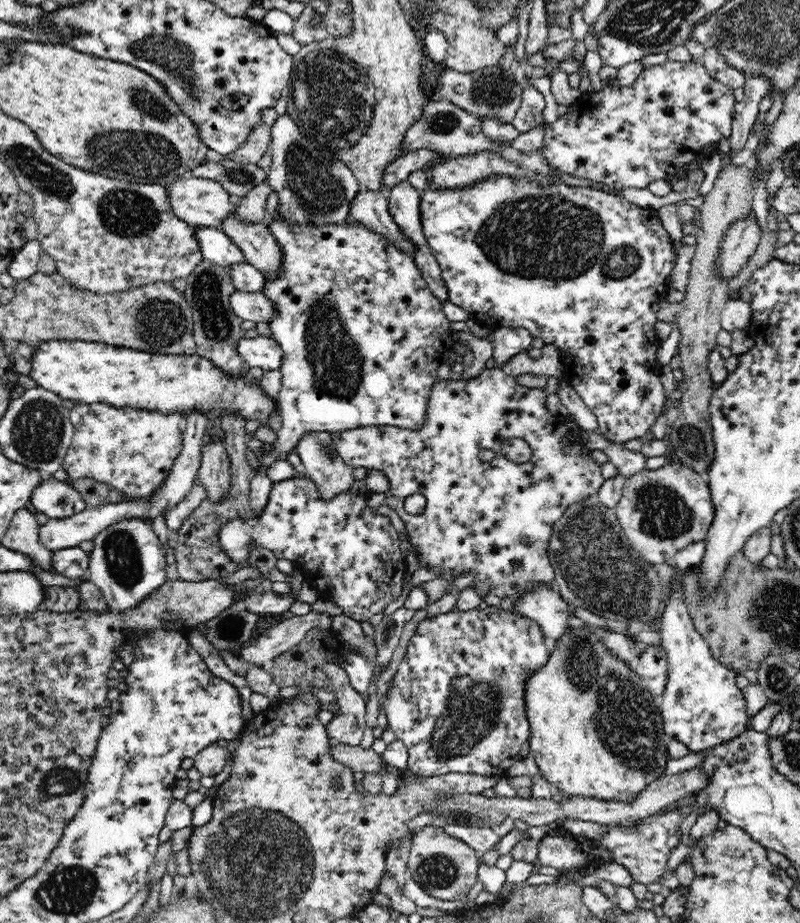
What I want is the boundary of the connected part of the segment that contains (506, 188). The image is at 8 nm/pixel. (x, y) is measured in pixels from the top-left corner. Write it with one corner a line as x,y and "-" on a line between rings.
494,173
483,179
478,179
466,187
446,189
432,189
421,195
421,218
424,236
432,254
436,257
442,269
442,278
448,287
448,300
470,313
470,316
480,326
487,329
500,327
525,328
533,338
540,338
546,345
554,345
564,354
564,368
572,368
572,376
586,376
586,378
563,378
579,394
583,403
591,408
596,415
602,436
612,442
625,443
634,438
650,433
650,428
656,424
658,415
662,414
666,394
660,381
662,364
656,358
661,347
656,336
654,324
658,322
652,311
652,304
666,301
669,287
669,276
676,264
678,255
674,251
673,238
664,229
662,221
650,209
639,208
625,199
606,193
603,190
594,190
587,186
570,186
566,183
546,184
540,187
529,177
514,176
510,173

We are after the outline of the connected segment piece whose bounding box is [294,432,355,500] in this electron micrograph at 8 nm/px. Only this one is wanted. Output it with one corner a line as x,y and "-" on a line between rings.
308,432
294,446
305,468
306,476
317,486
322,500
350,490
354,484
353,466
347,465
336,450
331,433

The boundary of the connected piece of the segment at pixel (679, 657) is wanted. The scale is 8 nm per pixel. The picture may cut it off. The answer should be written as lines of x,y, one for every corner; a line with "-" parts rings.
674,592
670,604
663,608
659,634
669,678
666,690
654,702
660,709
664,733
694,752
718,747
740,736
747,729
748,713
743,691
736,686
738,674
716,660
709,644
695,631
682,592

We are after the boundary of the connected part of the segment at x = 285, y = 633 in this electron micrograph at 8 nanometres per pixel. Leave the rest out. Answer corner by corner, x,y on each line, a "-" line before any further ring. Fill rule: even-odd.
310,612
306,615
287,615
265,633
259,633
251,643
238,649
238,659
244,659
248,666
262,667
296,646
312,628
333,631
333,617
330,614

